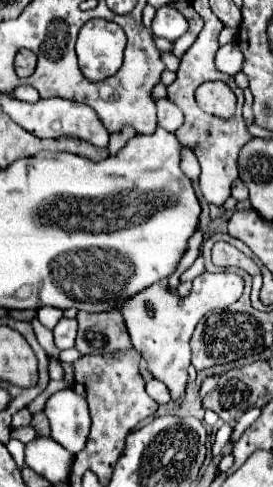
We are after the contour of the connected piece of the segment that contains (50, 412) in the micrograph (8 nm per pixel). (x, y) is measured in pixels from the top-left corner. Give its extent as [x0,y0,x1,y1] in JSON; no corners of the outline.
[45,389,91,455]

